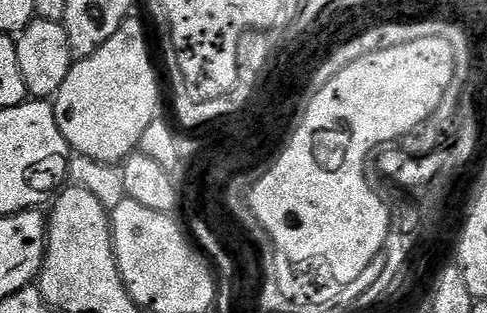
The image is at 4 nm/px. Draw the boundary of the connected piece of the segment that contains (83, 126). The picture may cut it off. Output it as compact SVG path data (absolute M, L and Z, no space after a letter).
M136 18L124 20L121 29L111 34L111 38L107 38L107 42L103 42L95 54L80 57L67 74L67 82L59 86L52 106L59 130L63 130L63 138L67 138L70 149L76 155L114 166L134 155L143 132L153 120L158 119L160 112L157 111L161 108L161 88L157 85L157 72L149 57L144 26Z

